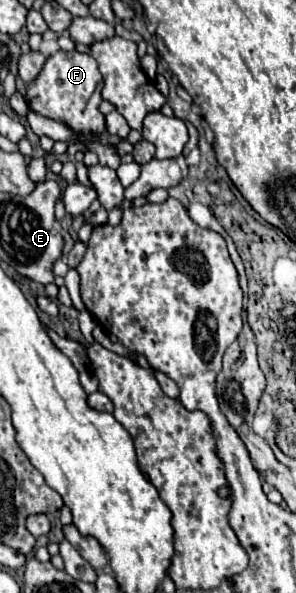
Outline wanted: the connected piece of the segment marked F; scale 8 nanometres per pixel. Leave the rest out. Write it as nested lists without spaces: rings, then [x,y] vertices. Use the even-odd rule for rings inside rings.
[[[58,51],[52,57],[48,57],[38,77],[28,85],[26,103],[32,111],[38,111],[48,119],[62,121],[82,135],[102,135],[106,133],[106,123],[104,123],[104,115],[98,109],[100,103],[96,103],[96,107],[92,109],[86,109],[84,105],[88,103],[88,99],[92,97],[92,91],[98,87],[100,81],[102,81],[102,75],[98,71],[98,63],[94,57],[78,51],[70,51],[70,53]],[[76,119],[80,119],[80,123],[76,123]]]

